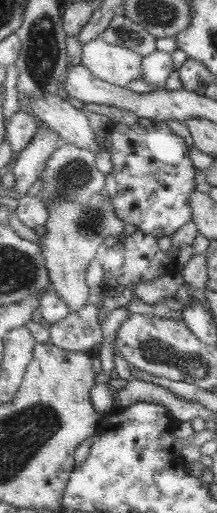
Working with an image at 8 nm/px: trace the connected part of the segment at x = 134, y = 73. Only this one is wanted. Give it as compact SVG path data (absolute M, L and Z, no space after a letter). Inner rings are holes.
M103 36L84 44L83 65L103 80L125 87L145 78L141 53L105 40Z

